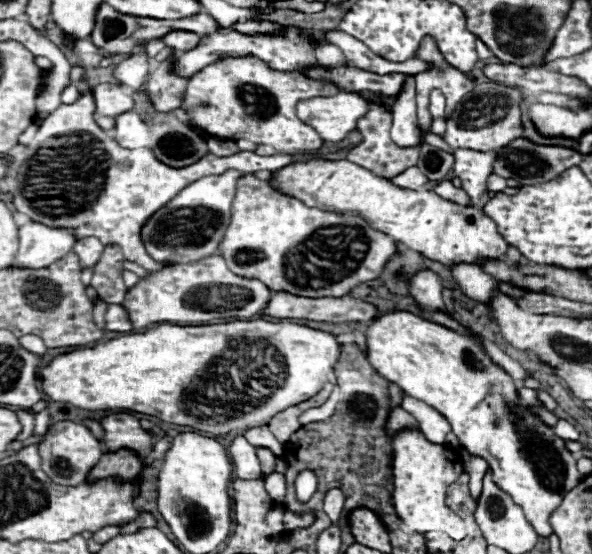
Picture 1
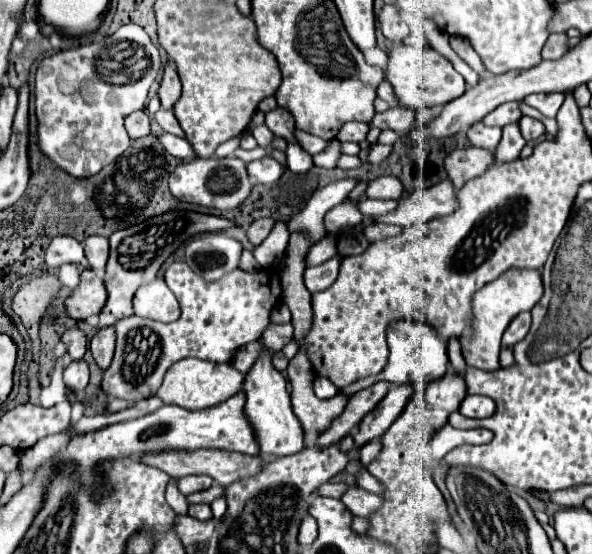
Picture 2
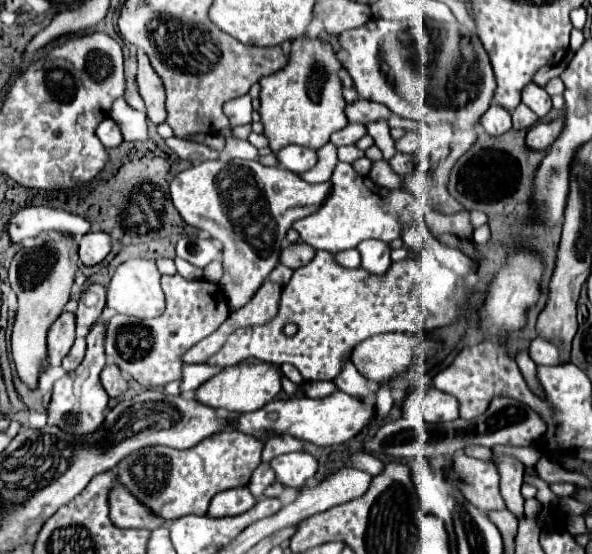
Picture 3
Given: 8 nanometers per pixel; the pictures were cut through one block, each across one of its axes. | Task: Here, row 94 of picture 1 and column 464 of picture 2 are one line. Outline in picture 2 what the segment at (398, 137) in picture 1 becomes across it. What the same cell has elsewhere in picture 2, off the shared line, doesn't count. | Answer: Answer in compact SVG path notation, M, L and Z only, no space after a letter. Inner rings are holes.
M466 396L466 400L462 400L458 412L468 416L468 418L488 418L494 414L494 410L496 410L496 404L492 398L488 398L488 396Z

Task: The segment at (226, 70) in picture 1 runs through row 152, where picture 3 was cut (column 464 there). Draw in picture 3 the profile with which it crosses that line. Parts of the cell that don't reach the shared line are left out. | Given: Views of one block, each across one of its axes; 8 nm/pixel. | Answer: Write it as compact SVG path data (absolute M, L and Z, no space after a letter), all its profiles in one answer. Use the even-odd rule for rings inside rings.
M449 233L441 237L431 236L429 238L430 242L427 241L427 245L424 246L424 250L420 251L420 254L414 253L414 256L406 260L394 262L386 276L374 276L366 272L364 268L358 268L358 270L344 268L336 264L334 256L318 250L312 264L308 264L306 268L298 268L292 274L290 282L282 288L282 298L280 298L276 318L272 318L270 322L262 326L246 326L246 328L234 330L228 336L226 344L214 356L210 356L206 364L226 368L226 366L242 364L248 358L258 358L262 362L272 362L272 364L290 362L300 370L304 380L312 380L312 382L328 380L330 382L340 374L344 356L350 354L358 342L374 334L388 334L388 332L410 332L412 334L412 332L434 330L434 328L452 324L460 312L458 304L462 304L468 292L473 290L474 281L468 279L466 256L456 247L458 238L454 238ZM288 322L294 322L300 328L294 338L288 338L282 334L282 328Z

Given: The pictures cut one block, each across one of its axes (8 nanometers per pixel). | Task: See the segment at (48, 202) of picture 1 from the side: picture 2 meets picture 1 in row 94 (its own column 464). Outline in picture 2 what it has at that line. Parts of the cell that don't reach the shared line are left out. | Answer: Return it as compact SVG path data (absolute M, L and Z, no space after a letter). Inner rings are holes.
M392 46L388 48L388 66L386 80L392 84L396 100L404 108L432 108L444 106L450 100L456 100L464 94L466 82L454 70L452 62L438 54L432 46Z

